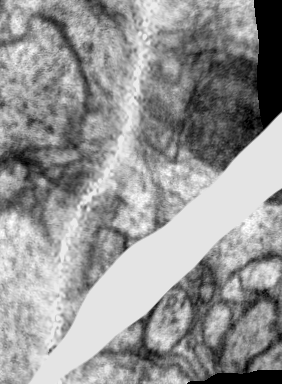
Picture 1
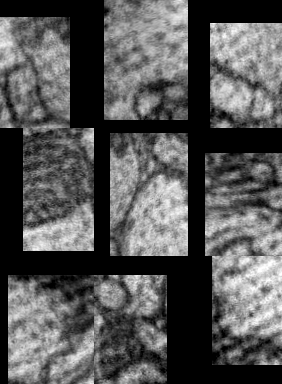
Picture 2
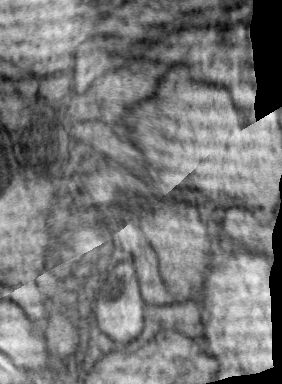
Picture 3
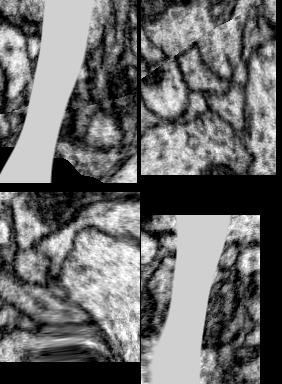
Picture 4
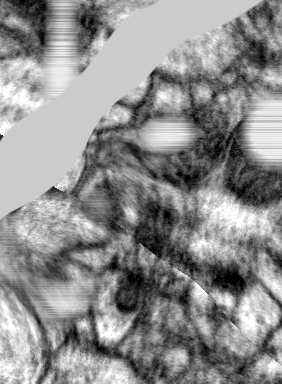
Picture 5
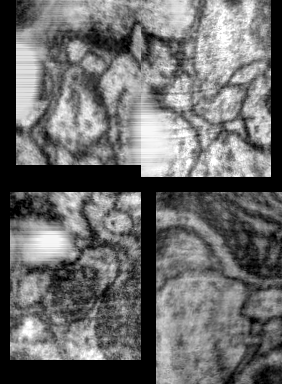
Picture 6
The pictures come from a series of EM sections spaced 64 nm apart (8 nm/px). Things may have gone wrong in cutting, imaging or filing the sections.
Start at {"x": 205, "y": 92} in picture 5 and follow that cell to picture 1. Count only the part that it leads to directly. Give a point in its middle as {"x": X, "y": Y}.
{"x": 170, "y": 70}

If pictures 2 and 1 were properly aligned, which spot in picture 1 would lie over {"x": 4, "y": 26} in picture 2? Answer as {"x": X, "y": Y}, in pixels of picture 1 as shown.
{"x": 133, "y": 199}

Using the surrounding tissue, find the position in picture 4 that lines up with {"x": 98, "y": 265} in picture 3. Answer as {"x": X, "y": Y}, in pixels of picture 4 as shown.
{"x": 108, "y": 65}

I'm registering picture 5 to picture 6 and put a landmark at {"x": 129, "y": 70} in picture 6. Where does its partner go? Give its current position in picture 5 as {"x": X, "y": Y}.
{"x": 257, "y": 297}

